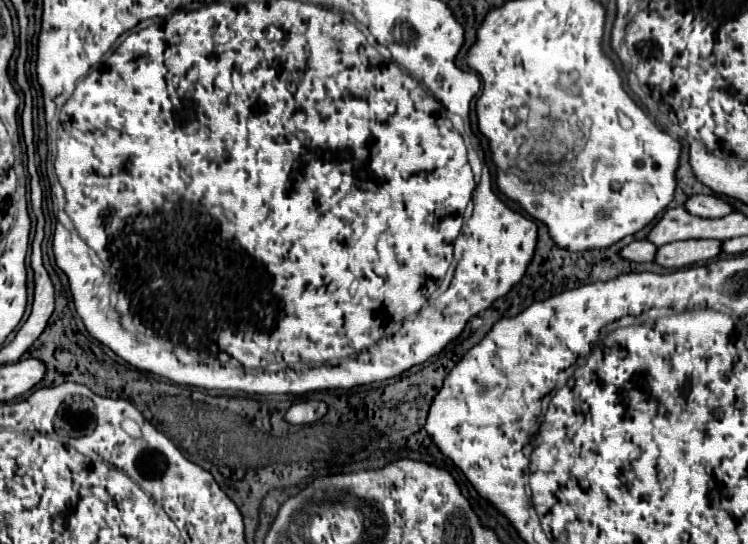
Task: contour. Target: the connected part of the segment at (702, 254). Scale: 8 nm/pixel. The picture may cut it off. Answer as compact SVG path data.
M682 240L660 246L654 262L664 268L686 268L690 264L698 264L720 254L718 240Z

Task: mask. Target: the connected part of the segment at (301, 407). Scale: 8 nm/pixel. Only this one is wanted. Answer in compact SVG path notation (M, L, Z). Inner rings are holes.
M308 400L308 402L298 402L288 408L284 414L284 420L288 424L310 424L320 420L326 414L326 404L318 400Z

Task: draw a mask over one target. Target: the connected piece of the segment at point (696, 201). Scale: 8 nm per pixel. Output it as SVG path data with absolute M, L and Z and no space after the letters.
M706 194L690 196L684 202L684 208L692 212L692 216L700 216L700 218L720 218L732 212L732 206L728 202L724 202L718 196L706 196Z

